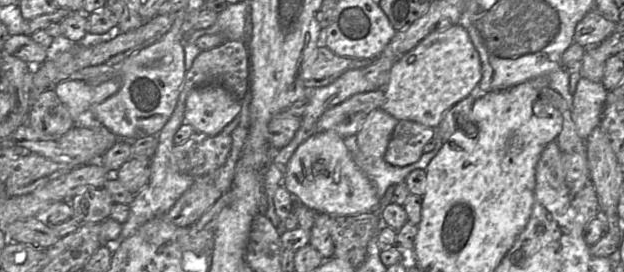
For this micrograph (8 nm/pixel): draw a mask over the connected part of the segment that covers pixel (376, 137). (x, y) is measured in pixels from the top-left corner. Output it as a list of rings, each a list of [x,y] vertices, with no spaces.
[[[381,108],[370,112],[356,133],[360,151],[367,158],[383,158],[398,120]]]

